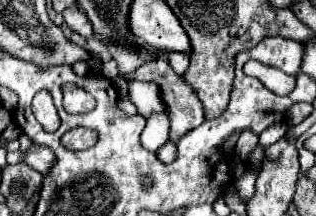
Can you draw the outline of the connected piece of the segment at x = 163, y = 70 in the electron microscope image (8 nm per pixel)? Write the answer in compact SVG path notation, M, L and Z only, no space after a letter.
M161 57L161 61L145 63L127 77L131 81L153 81L161 87L161 93L165 93L165 101L169 103L169 135L175 145L181 141L185 133L189 133L193 127L205 121L205 111L197 93L193 93L193 89L189 89L189 85L173 73L173 69L167 63L167 57Z

